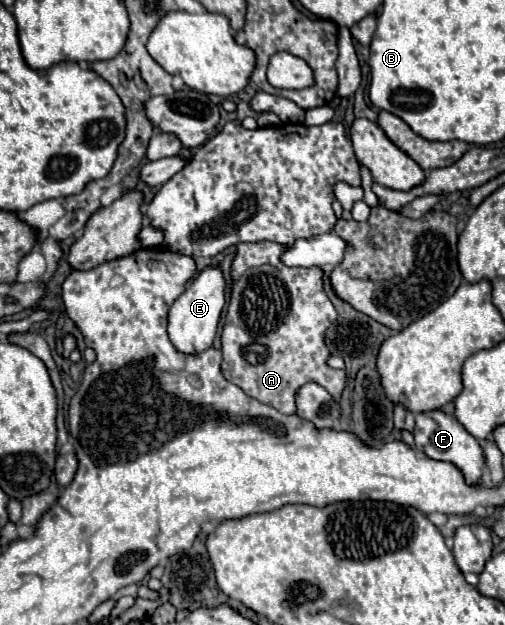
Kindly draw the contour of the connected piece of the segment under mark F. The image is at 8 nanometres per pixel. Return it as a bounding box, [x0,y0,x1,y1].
[414,410,486,486]

